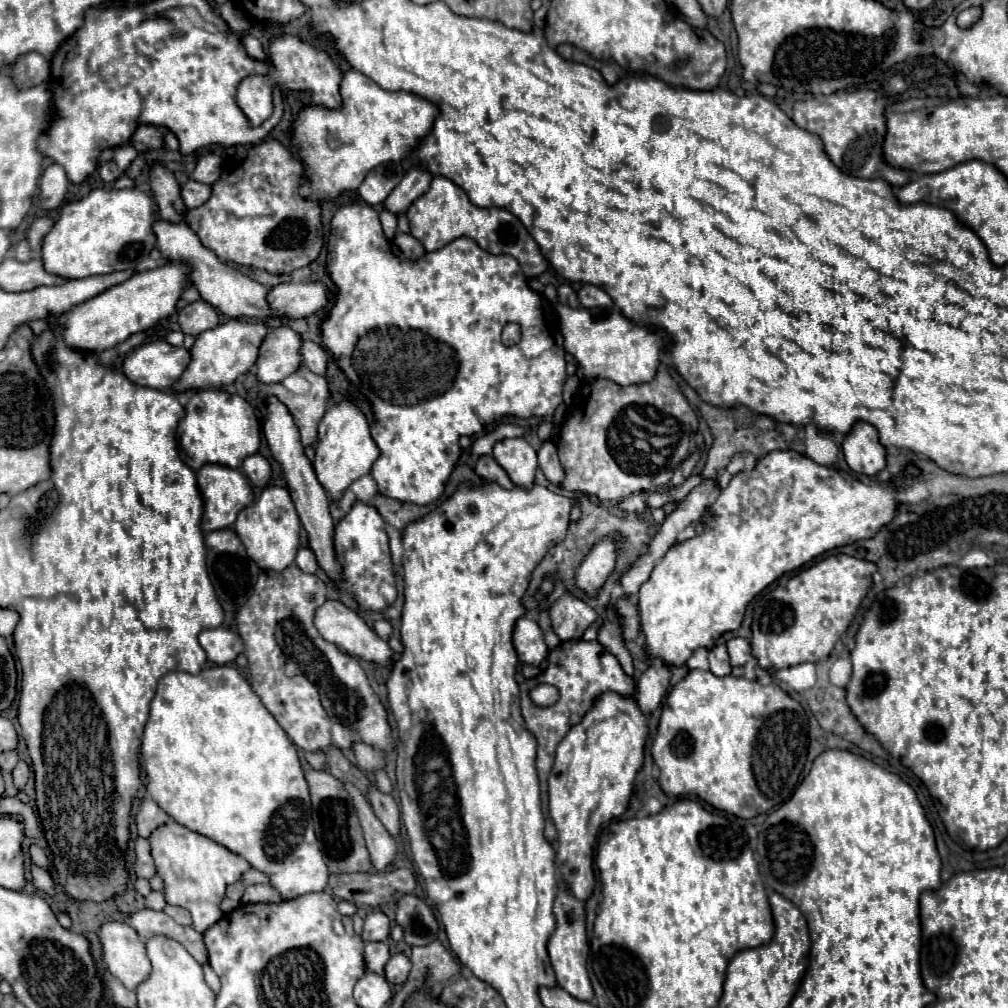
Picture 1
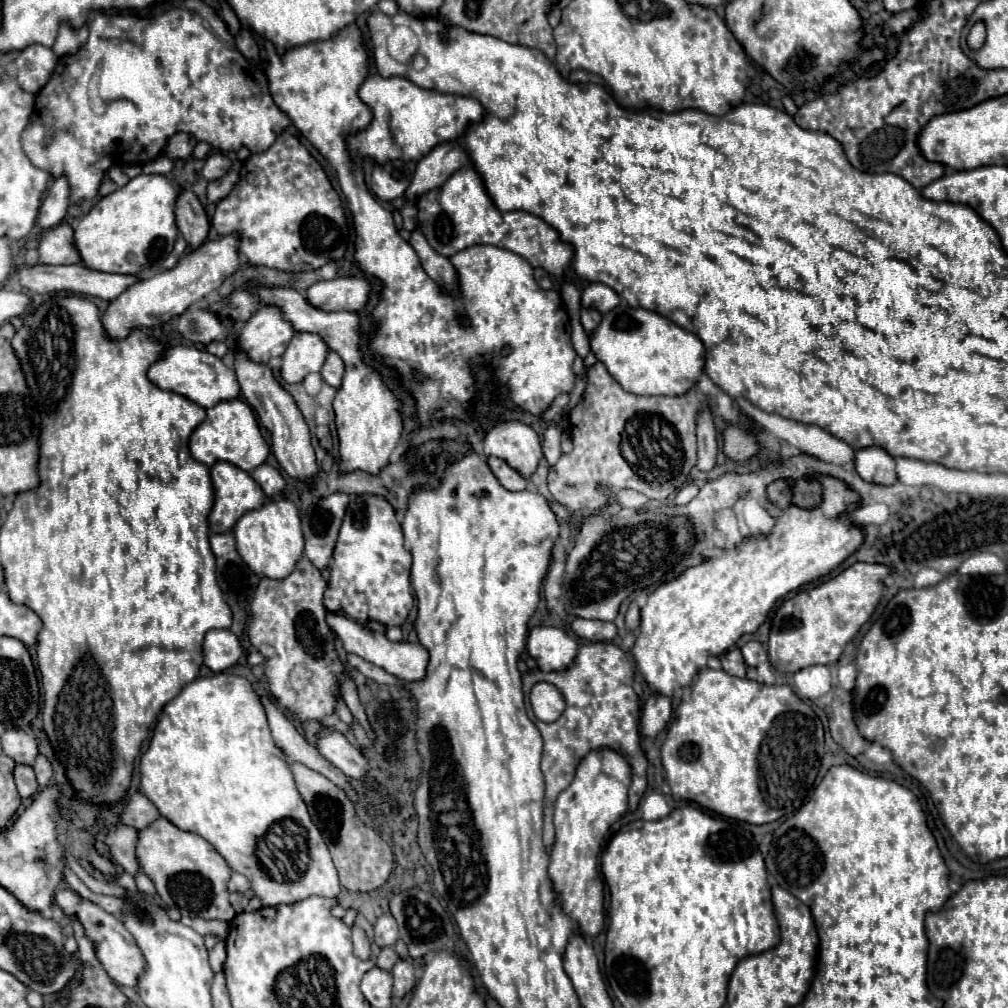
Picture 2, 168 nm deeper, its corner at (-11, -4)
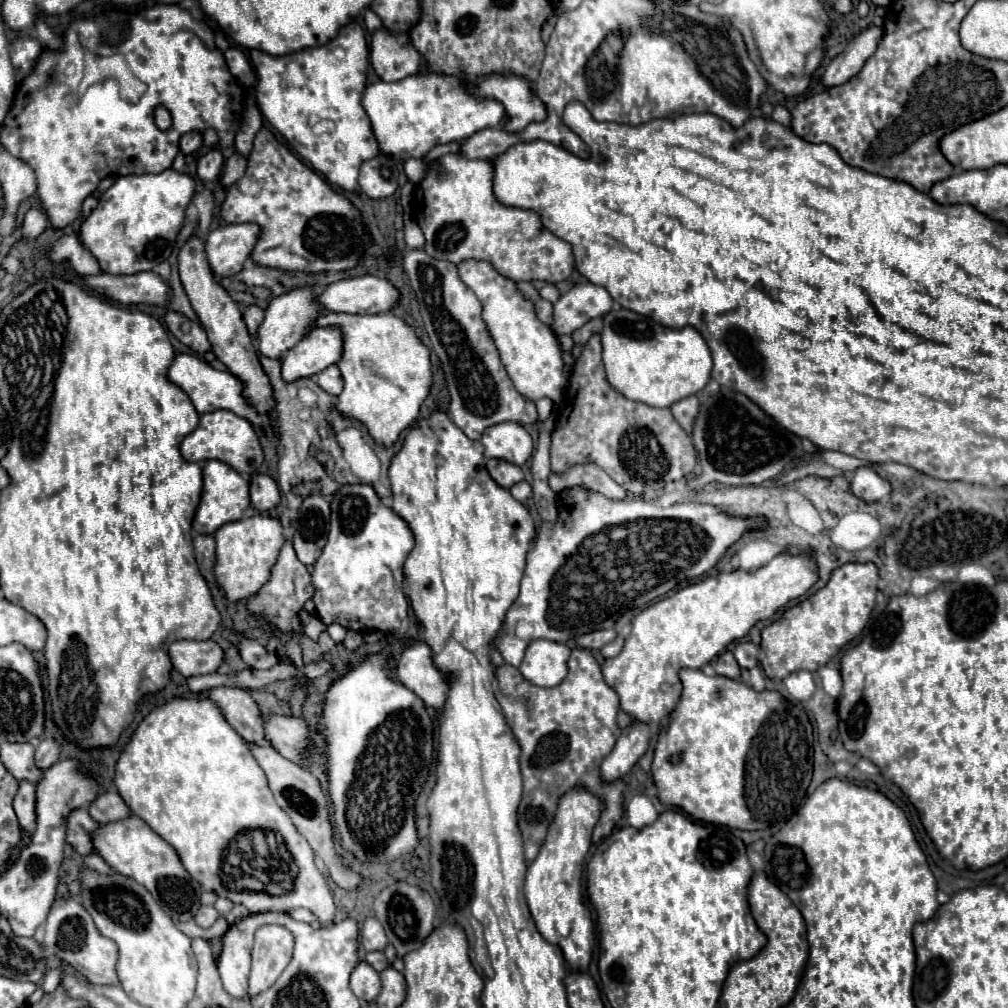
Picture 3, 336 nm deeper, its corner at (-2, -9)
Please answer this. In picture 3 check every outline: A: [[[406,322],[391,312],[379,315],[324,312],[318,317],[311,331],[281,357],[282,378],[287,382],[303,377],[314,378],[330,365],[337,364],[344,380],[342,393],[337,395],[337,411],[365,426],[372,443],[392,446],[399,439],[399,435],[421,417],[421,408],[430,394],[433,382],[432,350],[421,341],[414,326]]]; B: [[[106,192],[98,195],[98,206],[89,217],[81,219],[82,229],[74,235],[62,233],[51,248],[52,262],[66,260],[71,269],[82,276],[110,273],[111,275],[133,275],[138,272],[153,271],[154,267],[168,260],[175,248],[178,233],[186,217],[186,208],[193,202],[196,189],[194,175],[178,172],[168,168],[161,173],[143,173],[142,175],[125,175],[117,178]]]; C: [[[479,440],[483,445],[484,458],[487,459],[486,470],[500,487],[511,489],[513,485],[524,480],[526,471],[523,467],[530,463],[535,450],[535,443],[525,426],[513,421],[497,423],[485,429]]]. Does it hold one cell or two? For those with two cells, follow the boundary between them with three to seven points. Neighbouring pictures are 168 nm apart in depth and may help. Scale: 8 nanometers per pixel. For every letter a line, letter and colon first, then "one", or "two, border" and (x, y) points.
A: two, border (314, 326), (335, 324), (340, 329), (342, 335), (342, 354), (340, 360), (336, 363)
B: two, border (77, 232), (81, 242), (103, 271)
C: two, border (487, 459), (494, 457), (508, 460), (522, 467)

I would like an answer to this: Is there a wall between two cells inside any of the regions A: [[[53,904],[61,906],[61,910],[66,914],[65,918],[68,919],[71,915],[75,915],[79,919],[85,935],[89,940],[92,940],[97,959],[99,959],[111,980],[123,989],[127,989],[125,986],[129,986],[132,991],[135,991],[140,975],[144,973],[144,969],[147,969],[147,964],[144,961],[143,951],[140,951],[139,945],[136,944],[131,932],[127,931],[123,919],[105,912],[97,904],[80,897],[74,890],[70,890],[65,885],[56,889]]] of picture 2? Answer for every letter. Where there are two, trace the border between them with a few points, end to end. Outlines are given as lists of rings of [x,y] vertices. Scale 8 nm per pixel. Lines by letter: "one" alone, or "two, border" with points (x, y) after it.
A: one

